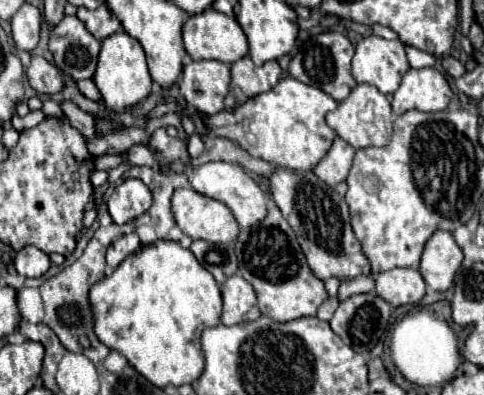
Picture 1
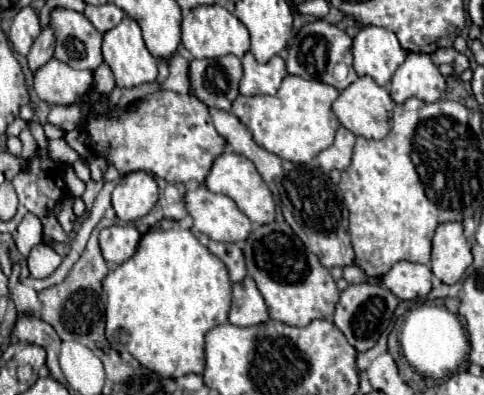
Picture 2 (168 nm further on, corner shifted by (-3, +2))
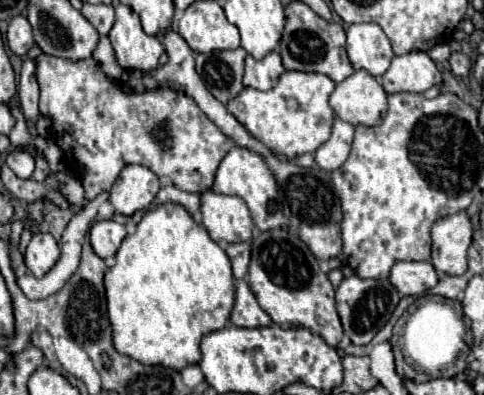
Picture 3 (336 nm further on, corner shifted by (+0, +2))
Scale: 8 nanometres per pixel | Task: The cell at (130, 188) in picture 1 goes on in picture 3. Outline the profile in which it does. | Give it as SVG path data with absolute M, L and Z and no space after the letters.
M127 165L119 179L113 183L109 201L121 215L133 215L145 209L159 191L159 179L151 169L143 165Z

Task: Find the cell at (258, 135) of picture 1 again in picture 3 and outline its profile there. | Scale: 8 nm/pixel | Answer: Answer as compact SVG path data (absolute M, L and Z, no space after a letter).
M285 71L279 77L279 83L269 91L245 87L227 103L227 111L271 151L283 153L287 157L297 157L303 153L315 153L317 147L329 139L333 125L329 95L333 89L335 83L321 73Z

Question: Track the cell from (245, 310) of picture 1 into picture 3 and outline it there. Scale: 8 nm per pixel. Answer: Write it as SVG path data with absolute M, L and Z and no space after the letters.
M241 279L235 283L237 291L235 291L235 305L231 311L231 323L237 327L267 327L273 325L273 321L269 319L269 315L259 307L253 291L249 289L249 285Z

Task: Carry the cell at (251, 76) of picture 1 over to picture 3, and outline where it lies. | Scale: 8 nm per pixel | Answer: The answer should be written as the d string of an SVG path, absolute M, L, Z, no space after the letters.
M275 51L267 53L261 61L247 55L243 85L259 89L259 91L269 91L271 87L277 85L277 79L283 71L285 69L283 69L283 63L281 63L281 55L275 53Z

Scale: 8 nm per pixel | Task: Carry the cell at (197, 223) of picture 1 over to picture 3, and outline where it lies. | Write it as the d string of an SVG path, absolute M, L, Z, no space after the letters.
M205 191L201 193L201 213L213 241L239 243L251 239L253 219L241 197Z

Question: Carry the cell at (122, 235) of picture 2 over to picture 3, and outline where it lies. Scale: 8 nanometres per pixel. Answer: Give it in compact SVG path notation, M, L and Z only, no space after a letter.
M107 219L107 221L97 221L93 223L91 231L89 231L89 237L91 237L91 245L93 245L93 251L105 259L105 257L113 257L123 241L123 237L127 235L125 231L125 225L113 221L113 219Z

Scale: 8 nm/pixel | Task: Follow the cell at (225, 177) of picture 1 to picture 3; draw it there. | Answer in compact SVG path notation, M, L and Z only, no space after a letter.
M233 147L225 155L225 159L221 161L221 165L217 169L217 175L215 175L215 183L213 183L211 189L215 193L241 197L247 203L247 207L251 211L251 217L253 217L259 231L285 227L285 217L281 213L281 199L279 199L275 175L271 173L271 169L267 167L265 159L259 153L255 153L251 149L245 149L245 147Z

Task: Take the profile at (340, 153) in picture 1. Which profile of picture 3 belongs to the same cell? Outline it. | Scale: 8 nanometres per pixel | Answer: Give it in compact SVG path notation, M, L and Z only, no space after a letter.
M339 117L333 121L333 131L329 141L325 141L317 151L315 151L315 163L325 169L325 171L333 171L339 169L345 159L349 157L349 149L351 149L351 141L353 141L353 131L355 127L351 123L341 121Z

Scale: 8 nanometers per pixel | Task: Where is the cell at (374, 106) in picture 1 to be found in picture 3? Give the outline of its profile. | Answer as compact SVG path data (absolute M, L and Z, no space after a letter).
M365 69L355 71L337 83L329 97L329 105L339 119L351 125L379 125L387 109L387 93Z

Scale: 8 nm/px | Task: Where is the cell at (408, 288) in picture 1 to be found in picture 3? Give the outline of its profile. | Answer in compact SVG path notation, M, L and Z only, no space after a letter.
M399 261L393 265L389 279L401 295L421 295L439 281L437 271L429 261Z

